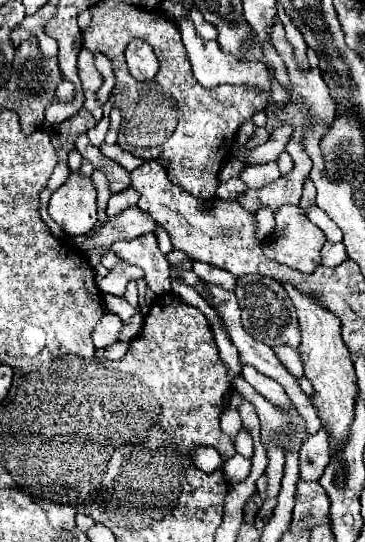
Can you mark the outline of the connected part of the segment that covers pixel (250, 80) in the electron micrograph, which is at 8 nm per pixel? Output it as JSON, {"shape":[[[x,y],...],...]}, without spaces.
{"shape":[[[184,16],[178,22],[178,28],[182,32],[182,42],[188,50],[190,56],[190,64],[192,64],[192,72],[198,78],[198,82],[206,88],[214,88],[218,84],[250,84],[250,86],[262,86],[264,90],[270,92],[270,78],[266,76],[266,72],[262,72],[262,64],[246,64],[236,60],[232,54],[224,52],[218,44],[218,40],[202,40],[192,24],[192,20],[188,16]]]}

